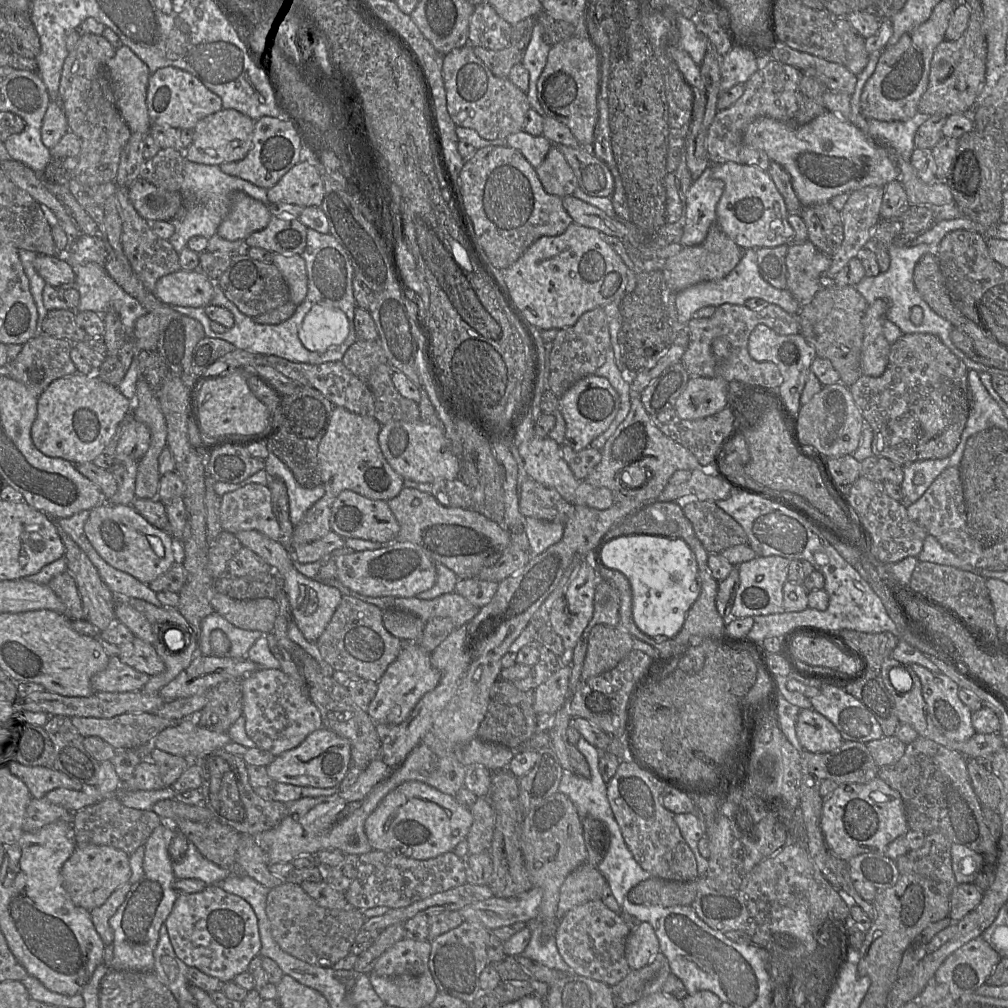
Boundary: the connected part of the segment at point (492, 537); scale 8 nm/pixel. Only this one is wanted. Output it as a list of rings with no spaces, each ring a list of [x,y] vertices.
[[[403,488],[387,504],[400,526],[394,541],[420,546],[434,563],[443,564],[459,579],[475,578],[482,569],[496,563],[511,544],[502,524],[473,509],[441,505],[432,494],[415,488]]]

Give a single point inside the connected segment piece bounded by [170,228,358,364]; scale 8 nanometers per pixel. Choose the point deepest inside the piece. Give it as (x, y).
(321, 329)

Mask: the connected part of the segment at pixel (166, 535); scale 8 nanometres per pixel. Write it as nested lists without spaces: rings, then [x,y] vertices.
[[[102,502],[90,510],[84,532],[98,554],[112,567],[148,585],[179,559],[177,543],[169,532],[147,522],[131,505]]]

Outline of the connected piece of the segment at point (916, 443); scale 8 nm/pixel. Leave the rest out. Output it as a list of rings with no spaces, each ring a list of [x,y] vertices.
[[[903,334],[891,344],[884,373],[878,377],[861,374],[849,387],[872,428],[872,453],[900,467],[950,456],[960,442],[970,411],[968,370],[935,335]]]

